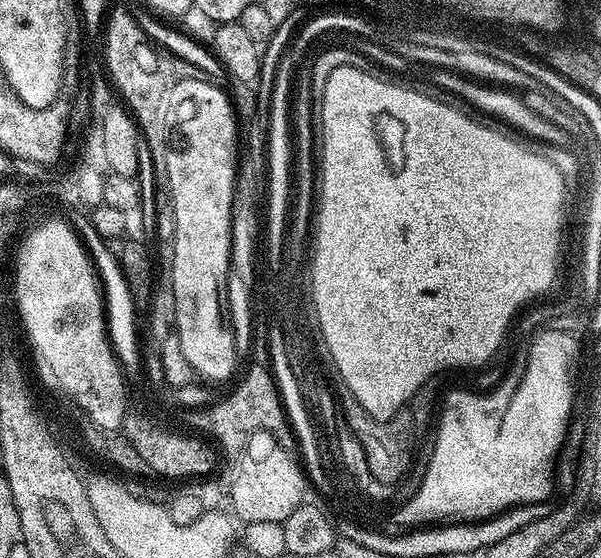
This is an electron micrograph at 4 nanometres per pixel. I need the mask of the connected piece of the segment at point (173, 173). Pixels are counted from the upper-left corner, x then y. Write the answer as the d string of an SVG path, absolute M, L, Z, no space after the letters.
M206 78L197 81L181 81L174 86L174 90L169 93L166 100L167 112L165 112L165 122L169 134L171 135L167 141L167 154L165 157L165 165L162 170L167 174L166 186L173 187L219 187L223 183L223 191L175 191L170 192L170 201L172 211L175 214L175 240L173 245L173 261L171 273L171 290L175 298L176 305L176 331L180 337L181 353L185 355L189 365L192 366L194 374L199 379L212 379L213 382L219 383L222 379L227 379L235 371L235 362L237 356L235 354L235 332L231 330L229 322L229 308L227 306L227 274L230 272L231 263L231 206L234 201L234 191L237 176L235 169L235 142L238 141L239 135L235 132L235 117L237 117L236 108L233 106L232 100L227 100L227 95L221 88L217 87L214 82L208 81Z

